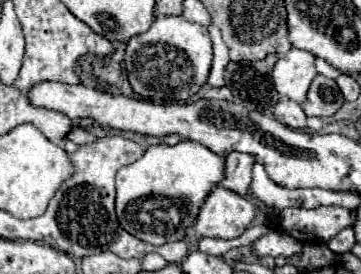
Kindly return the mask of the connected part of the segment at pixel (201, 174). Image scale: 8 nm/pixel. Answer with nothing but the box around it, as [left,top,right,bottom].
[116,140,224,244]

